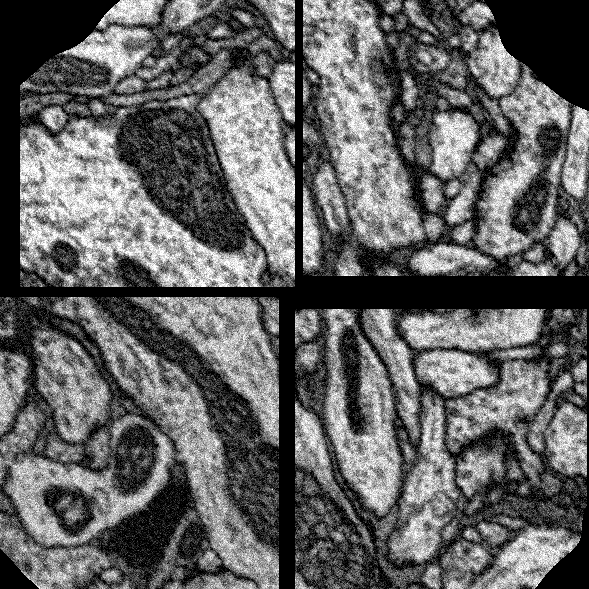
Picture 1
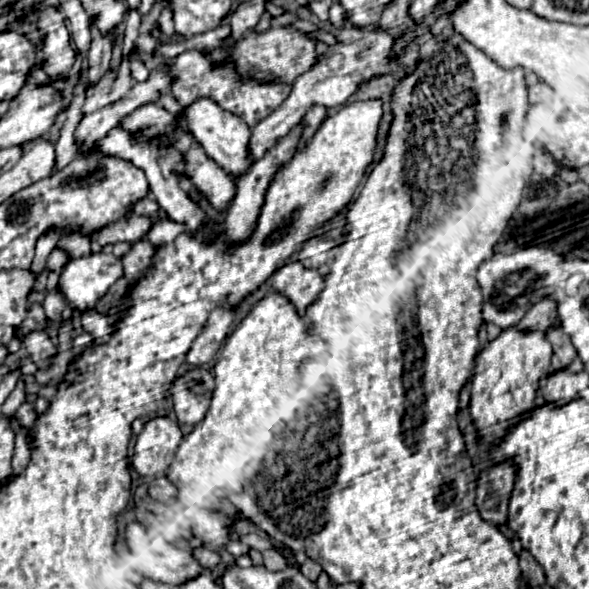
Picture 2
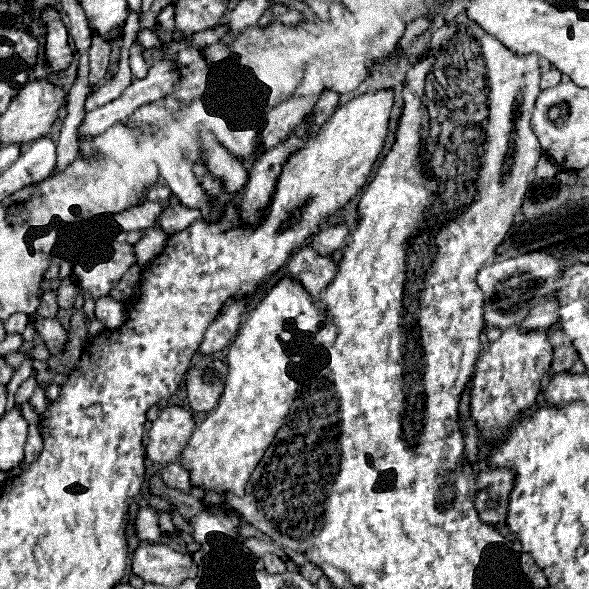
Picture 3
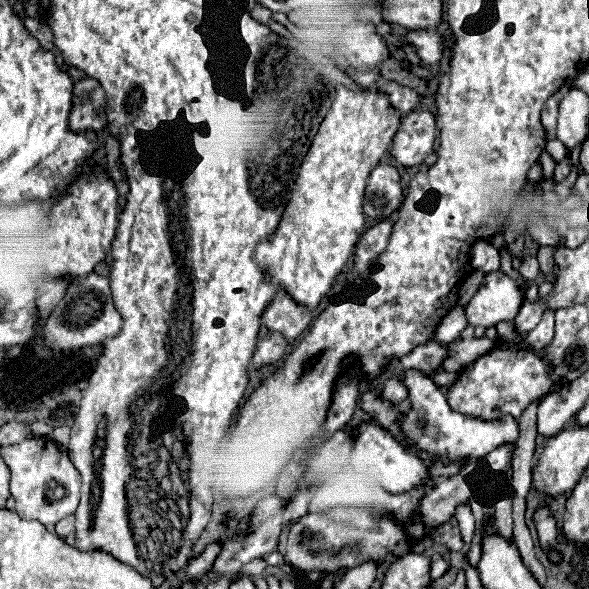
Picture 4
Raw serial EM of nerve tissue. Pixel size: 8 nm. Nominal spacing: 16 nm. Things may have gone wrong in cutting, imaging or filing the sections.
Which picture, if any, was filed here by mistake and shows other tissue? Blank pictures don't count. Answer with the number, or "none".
none

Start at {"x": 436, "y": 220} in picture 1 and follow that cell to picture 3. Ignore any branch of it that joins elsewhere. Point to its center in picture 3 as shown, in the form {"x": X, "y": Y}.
{"x": 176, "y": 217}

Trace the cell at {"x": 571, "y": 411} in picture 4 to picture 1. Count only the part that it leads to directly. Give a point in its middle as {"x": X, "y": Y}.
{"x": 573, "y": 178}

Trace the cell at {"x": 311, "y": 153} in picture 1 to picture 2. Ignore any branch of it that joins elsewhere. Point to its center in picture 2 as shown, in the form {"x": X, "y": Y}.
{"x": 191, "y": 395}

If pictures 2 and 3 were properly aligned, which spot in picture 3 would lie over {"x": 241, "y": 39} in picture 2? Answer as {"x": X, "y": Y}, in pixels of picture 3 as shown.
{"x": 242, "y": 38}

